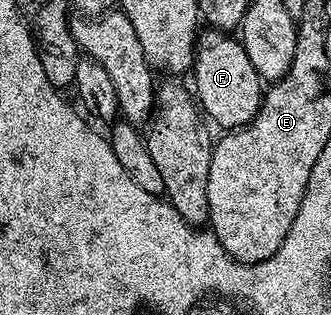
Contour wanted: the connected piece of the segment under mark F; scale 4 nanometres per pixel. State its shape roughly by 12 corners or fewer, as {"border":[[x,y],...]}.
{"border":[[201,31],[192,90],[226,132],[262,109],[262,77],[237,37]]}

